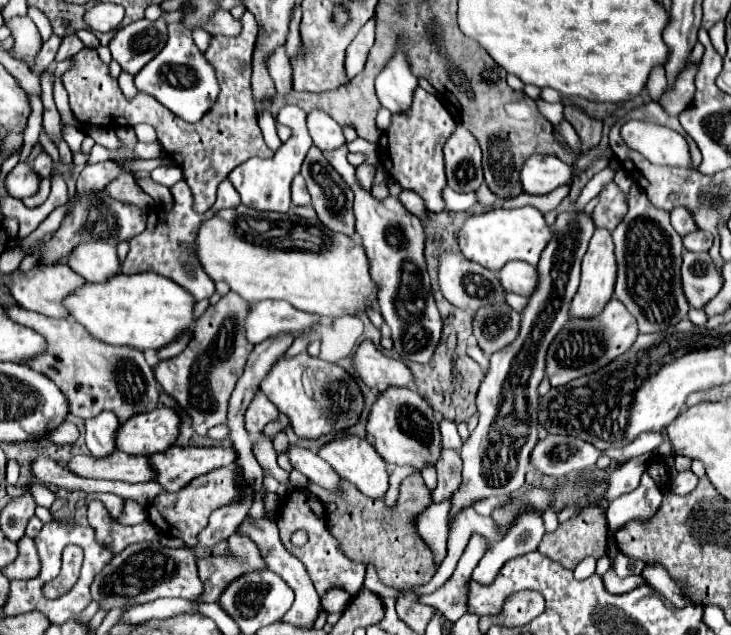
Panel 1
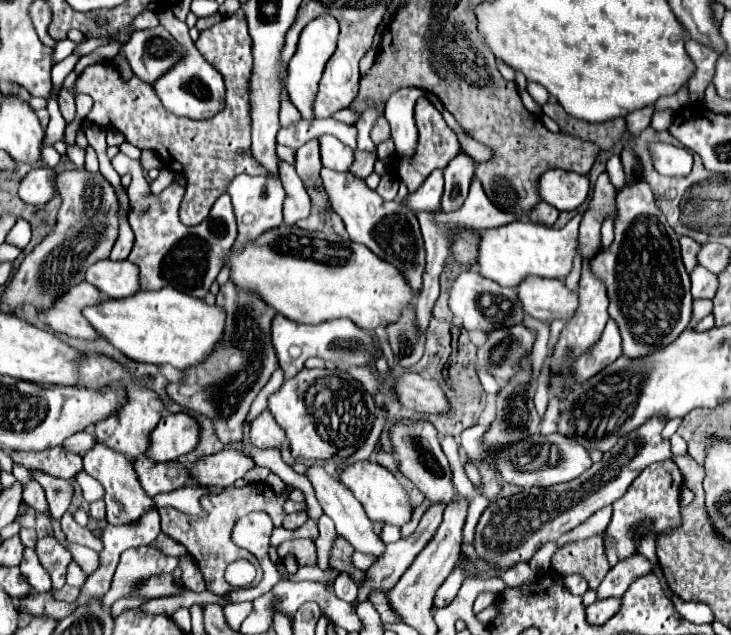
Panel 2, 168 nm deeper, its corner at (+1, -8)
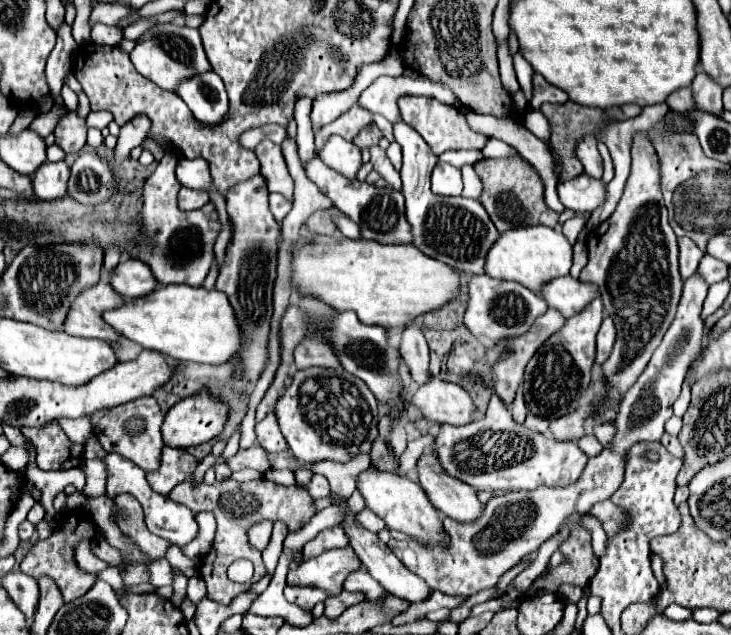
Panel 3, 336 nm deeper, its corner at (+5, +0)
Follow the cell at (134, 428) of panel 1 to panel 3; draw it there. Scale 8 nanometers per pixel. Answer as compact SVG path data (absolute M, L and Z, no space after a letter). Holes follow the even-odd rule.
M204 392L190 396L190 398L184 398L178 404L174 404L164 416L164 424L162 424L164 444L172 446L172 448L190 448L190 446L204 444L222 432L226 416L228 416L228 408L220 402L214 402Z

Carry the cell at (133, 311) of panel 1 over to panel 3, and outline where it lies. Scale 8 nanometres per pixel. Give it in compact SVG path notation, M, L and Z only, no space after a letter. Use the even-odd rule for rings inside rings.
M186 284L158 286L150 294L124 302L108 310L102 318L124 338L140 344L146 350L160 352L162 356L178 362L200 362L220 365L228 362L240 348L240 330L236 316L224 292L192 288Z

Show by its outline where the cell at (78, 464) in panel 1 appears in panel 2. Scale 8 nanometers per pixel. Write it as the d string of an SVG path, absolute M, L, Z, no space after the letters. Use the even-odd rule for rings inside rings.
M142 456L134 462L134 468L138 472L138 480L148 496L166 494L176 488L182 488L192 480L190 468L182 462L156 462L148 456Z

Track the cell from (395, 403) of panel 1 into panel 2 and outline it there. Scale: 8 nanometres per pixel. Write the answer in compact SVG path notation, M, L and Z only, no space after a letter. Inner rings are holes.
M412 420L404 424L396 424L392 428L392 444L394 444L394 456L400 462L402 474L410 478L432 504L448 506L454 500L456 492L452 486L452 470L440 448L436 428L430 422L412 422Z

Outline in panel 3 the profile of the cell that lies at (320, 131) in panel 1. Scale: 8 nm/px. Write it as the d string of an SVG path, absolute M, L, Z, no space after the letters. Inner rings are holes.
M330 136L326 140L326 144L318 150L318 158L326 166L334 168L336 172L340 172L348 178L356 178L356 172L362 166L360 148L340 136Z

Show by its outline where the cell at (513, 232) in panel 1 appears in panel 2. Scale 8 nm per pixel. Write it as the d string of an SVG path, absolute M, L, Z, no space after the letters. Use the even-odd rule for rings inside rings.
M582 216L572 218L564 228L556 230L552 226L536 222L510 222L500 228L490 228L482 232L478 250L478 270L484 278L498 282L500 286L516 288L526 276L542 278L566 278L572 270L572 260L576 256L578 244L578 224Z

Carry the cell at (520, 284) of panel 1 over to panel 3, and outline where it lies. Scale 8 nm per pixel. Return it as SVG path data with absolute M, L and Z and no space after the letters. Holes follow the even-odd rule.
M570 274L542 284L542 298L548 302L550 308L558 310L564 318L578 314L596 296L596 286L584 284L572 278Z

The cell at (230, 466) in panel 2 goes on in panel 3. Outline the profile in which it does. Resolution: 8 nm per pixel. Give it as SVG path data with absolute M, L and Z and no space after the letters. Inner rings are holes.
M254 444L252 448L240 450L234 456L226 458L226 464L230 470L244 470L244 468L254 468L258 472L268 470L268 460L266 460L266 450L260 448L260 444Z

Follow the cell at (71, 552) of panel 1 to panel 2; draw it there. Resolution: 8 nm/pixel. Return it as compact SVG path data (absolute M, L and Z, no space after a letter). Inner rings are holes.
M66 586L60 588L60 590L52 590L52 594L56 596L56 600L64 600L64 602L76 602L76 596L80 596L80 590L78 588L72 588L72 586Z

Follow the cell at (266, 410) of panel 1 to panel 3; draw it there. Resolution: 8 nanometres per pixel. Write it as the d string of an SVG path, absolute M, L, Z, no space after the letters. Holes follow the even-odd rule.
M268 412L266 418L256 424L256 438L258 438L258 444L268 452L288 450L288 444L284 444L284 436L280 432L274 412Z

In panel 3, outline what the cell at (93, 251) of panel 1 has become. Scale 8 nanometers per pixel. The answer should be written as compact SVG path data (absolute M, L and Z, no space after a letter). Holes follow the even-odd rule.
M134 258L120 262L110 272L110 284L122 298L146 296L156 288L156 280L152 280L152 272L146 268L144 262Z

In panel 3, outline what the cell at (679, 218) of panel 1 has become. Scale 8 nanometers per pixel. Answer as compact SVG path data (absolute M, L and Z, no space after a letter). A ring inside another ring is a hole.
M686 236L678 238L678 246L680 246L680 274L682 274L682 280L686 280L696 272L704 252Z

